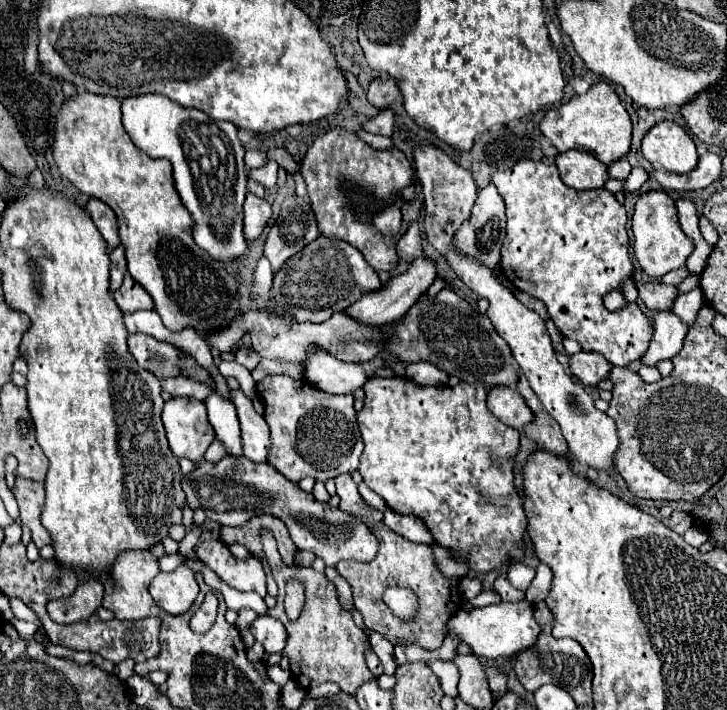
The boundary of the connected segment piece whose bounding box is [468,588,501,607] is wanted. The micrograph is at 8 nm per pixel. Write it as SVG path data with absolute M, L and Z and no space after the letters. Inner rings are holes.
M491 588L488 591L481 592L476 598L468 602L471 603L471 605L474 605L474 607L484 607L490 604L497 604L501 602L501 598L497 592Z

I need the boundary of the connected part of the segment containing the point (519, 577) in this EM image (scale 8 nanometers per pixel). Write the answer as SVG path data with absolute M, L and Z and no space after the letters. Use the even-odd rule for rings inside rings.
M522 563L508 567L508 581L512 583L512 587L516 587L520 591L526 591L528 589L530 581L534 579L534 575L536 575L536 571L532 567L522 565Z

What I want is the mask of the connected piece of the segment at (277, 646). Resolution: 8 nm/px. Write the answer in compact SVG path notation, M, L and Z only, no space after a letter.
M268 615L256 617L254 623L250 625L250 633L254 635L256 641L260 641L266 649L266 653L282 653L284 649L284 625Z

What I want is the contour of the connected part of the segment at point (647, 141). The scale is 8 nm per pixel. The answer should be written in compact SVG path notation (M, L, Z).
M674 121L654 125L642 139L642 155L670 173L690 173L698 165L698 153L692 137Z

